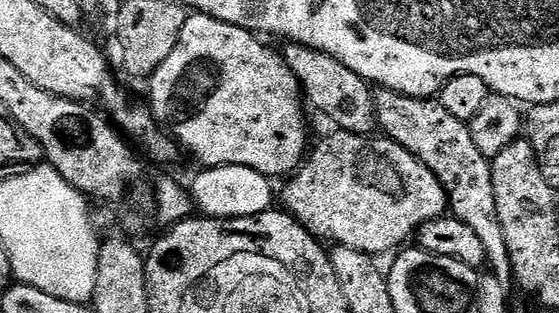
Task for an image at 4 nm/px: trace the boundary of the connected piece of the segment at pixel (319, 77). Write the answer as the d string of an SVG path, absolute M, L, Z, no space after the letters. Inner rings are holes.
M299 44L285 45L285 50L282 50L282 57L288 67L291 68L292 74L297 80L297 83L302 91L303 97L308 98L333 122L333 127L348 130L350 133L367 135L368 129L373 129L376 126L376 104L374 101L374 90L369 83L365 82L363 78L359 78L350 68L340 70L336 63L339 62L337 58L333 62L328 62L331 57L328 54L321 54L319 50L314 50L310 46L302 46Z

